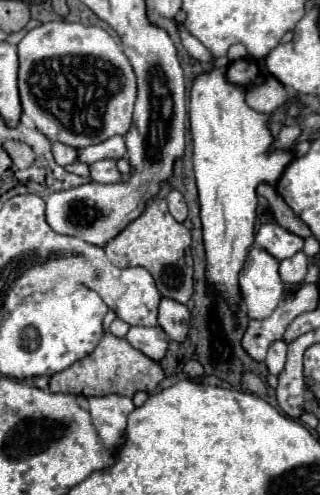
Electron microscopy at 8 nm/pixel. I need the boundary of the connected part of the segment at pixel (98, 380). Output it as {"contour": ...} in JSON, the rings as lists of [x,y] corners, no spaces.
{"contour":[[[106,333],[92,355],[84,357],[82,361],[74,363],[72,367],[56,373],[50,377],[50,391],[52,393],[70,393],[70,395],[84,395],[84,397],[104,397],[104,395],[124,395],[134,397],[136,391],[152,393],[156,385],[164,379],[162,365],[134,349],[126,339],[120,339],[112,333]]]}

